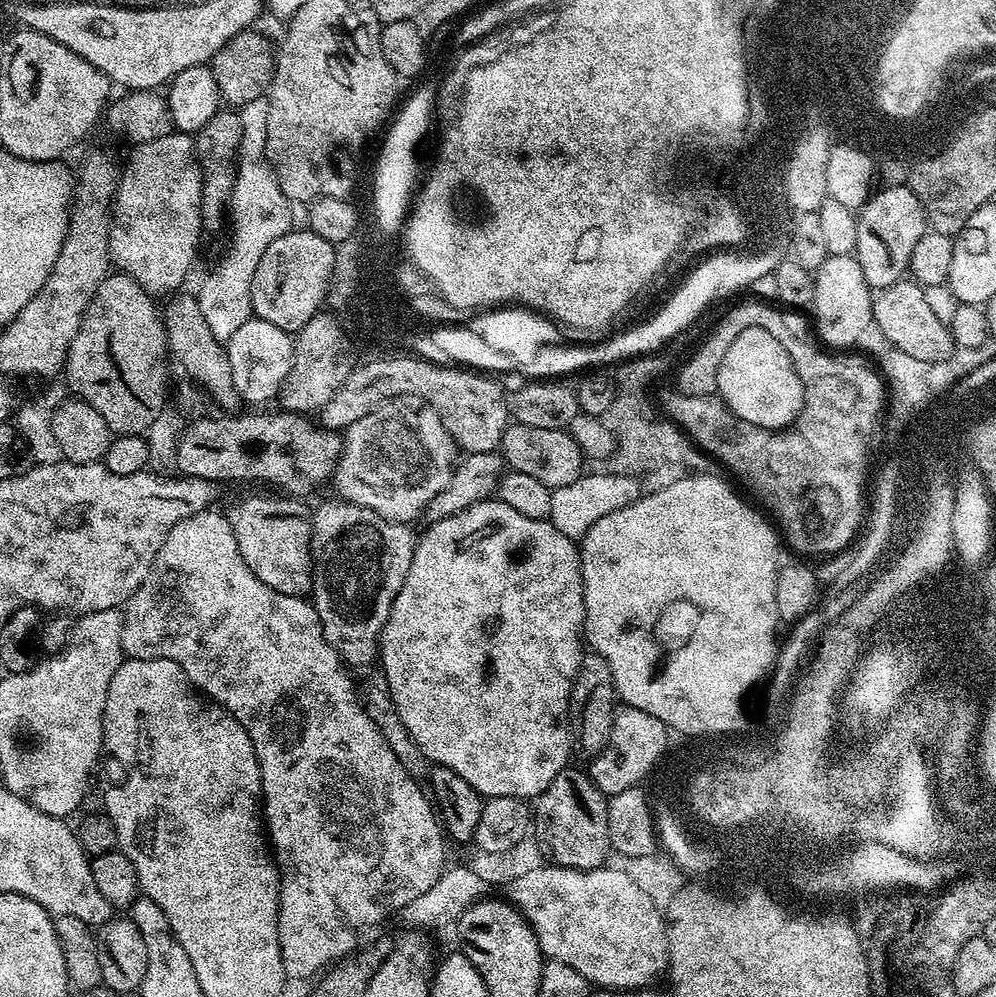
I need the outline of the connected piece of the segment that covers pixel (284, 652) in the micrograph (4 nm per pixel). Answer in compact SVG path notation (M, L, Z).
M209 510L199 512L190 518L182 518L170 534L166 534L166 542L162 542L162 550L154 558L150 566L150 574L134 590L129 598L124 613L124 629L122 630L122 646L125 657L133 660L169 660L178 662L186 674L186 678L208 699L223 706L250 734L250 742L254 742L254 750L260 767L260 791L262 793L262 819L274 849L274 859L280 869L280 909L278 910L278 942L282 950L282 966L285 977L293 981L315 977L323 967L335 964L357 951L356 935L367 924L376 924L388 915L399 914L407 903L421 897L426 890L438 882L446 868L444 863L444 840L446 833L438 819L437 809L433 801L422 787L421 781L406 774L406 766L398 762L394 750L386 738L382 738L382 730L370 722L366 710L362 710L356 698L356 686L349 669L340 656L326 642L322 634L322 622L318 618L316 608L302 596L282 594L278 590L270 590L266 582L254 578L250 566L242 562L242 554L238 554L238 542L234 542L234 530L230 526L227 515L223 511Z

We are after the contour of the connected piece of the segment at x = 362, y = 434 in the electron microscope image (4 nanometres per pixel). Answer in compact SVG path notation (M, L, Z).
M396 406L378 407L366 414L366 418L358 418L358 422L343 429L344 449L331 476L330 487L339 499L374 510L387 520L411 525L412 520L427 513L428 503L446 490L454 471L454 445L444 423L432 408L424 406L421 412L415 412L412 408L392 407Z

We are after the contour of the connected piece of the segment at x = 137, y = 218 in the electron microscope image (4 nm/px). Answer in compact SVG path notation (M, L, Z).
M172 131L166 138L154 138L154 142L135 145L132 157L129 158L128 164L136 168L140 175L140 184L128 184L121 182L116 191L116 200L112 203L112 225L110 226L110 254L112 263L123 275L134 278L140 285L148 291L153 297L164 298L169 294L183 289L185 287L184 279L188 276L188 271L192 268L192 263L196 260L196 250L200 246L200 236L202 237L202 221L200 218L200 207L202 206L204 178L200 173L200 160L196 157L196 141L187 132Z

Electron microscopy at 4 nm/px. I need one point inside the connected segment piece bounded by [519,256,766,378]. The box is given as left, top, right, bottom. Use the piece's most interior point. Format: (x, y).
(712, 278)

